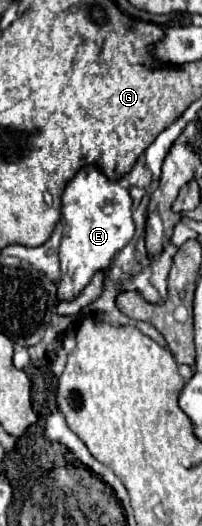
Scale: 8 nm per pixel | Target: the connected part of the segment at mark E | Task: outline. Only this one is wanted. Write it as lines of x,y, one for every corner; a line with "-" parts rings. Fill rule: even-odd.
96,166
80,170
66,186
62,194
62,218
64,236
60,244
60,280
58,280
58,302
74,300
92,280
98,270
110,266
114,254
118,254
134,236
132,222
132,198
128,188
120,182
110,182
-
112,202
114,212
104,214
102,206

